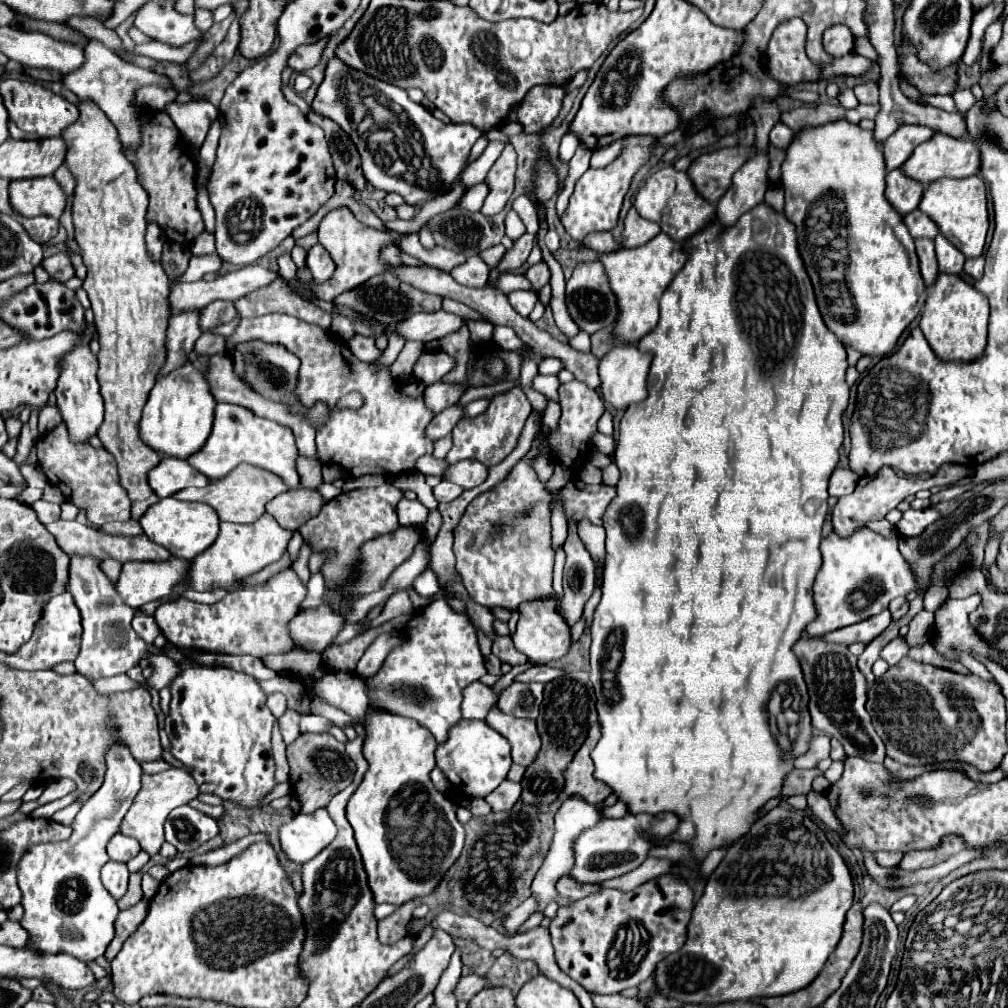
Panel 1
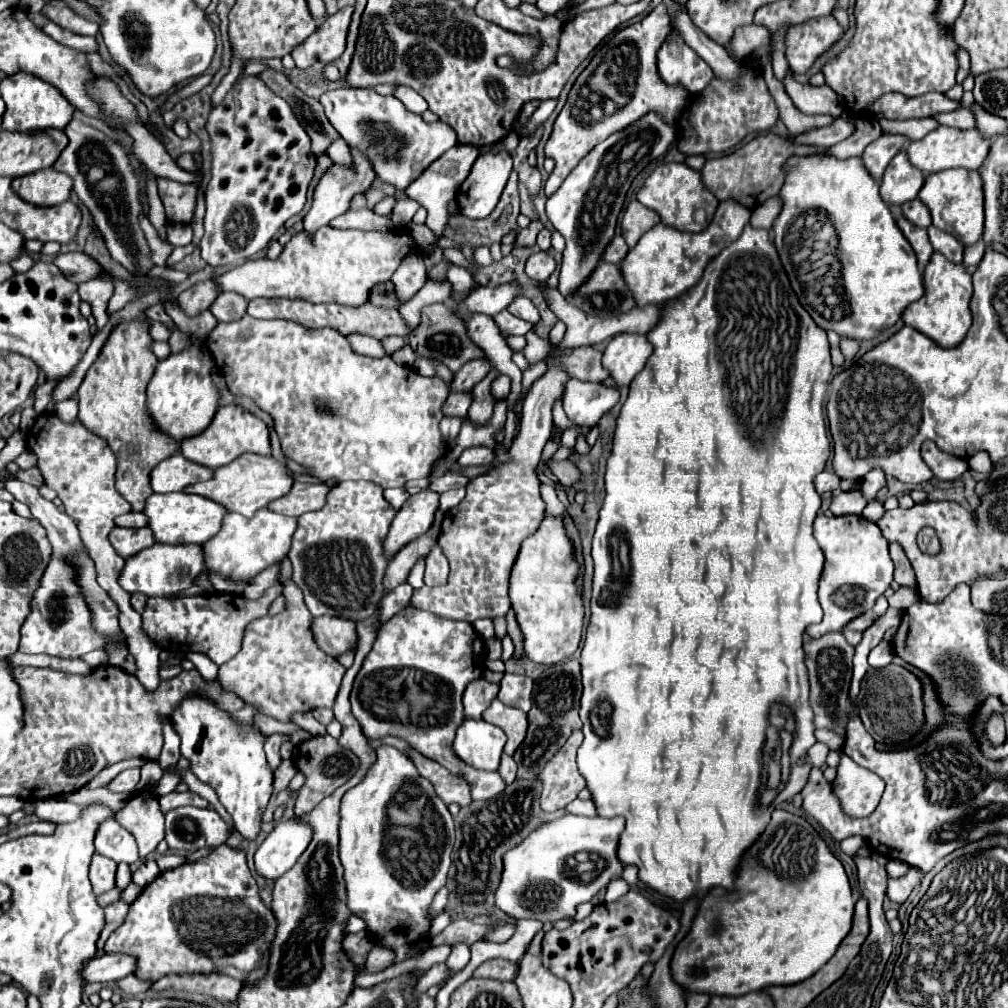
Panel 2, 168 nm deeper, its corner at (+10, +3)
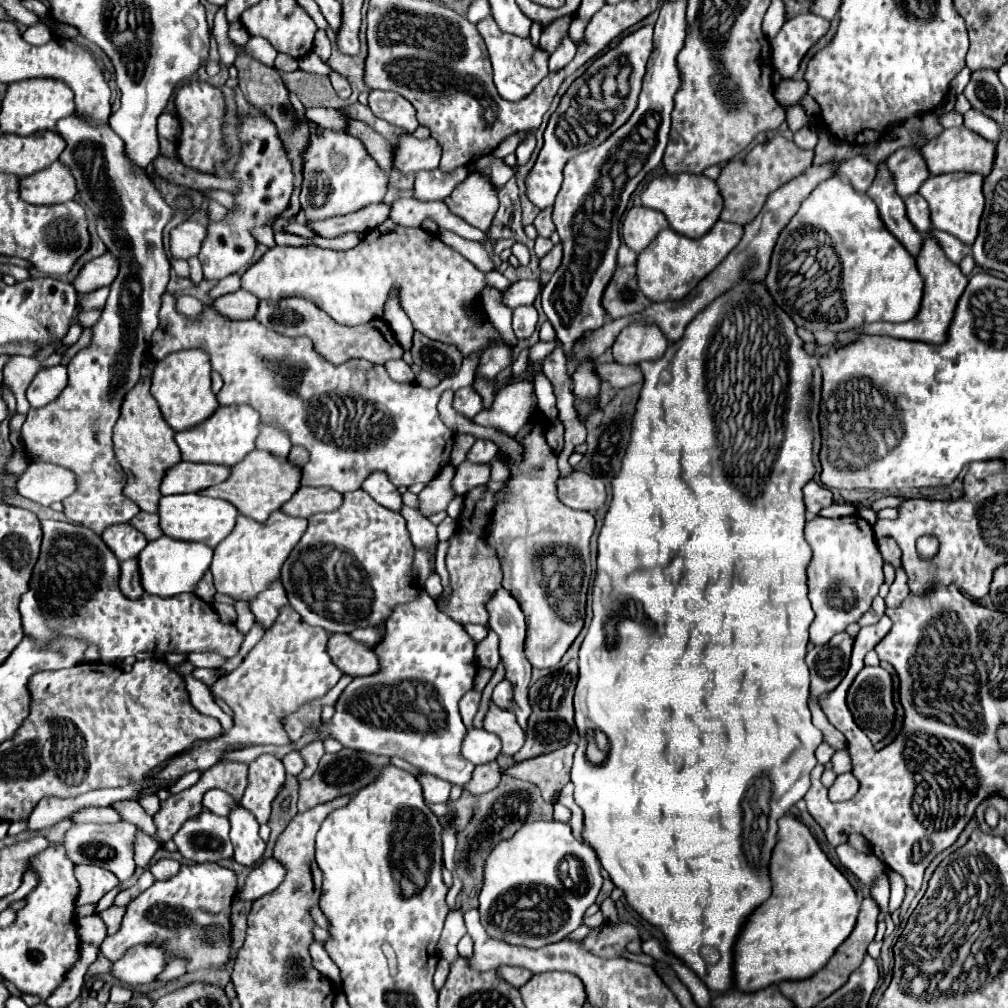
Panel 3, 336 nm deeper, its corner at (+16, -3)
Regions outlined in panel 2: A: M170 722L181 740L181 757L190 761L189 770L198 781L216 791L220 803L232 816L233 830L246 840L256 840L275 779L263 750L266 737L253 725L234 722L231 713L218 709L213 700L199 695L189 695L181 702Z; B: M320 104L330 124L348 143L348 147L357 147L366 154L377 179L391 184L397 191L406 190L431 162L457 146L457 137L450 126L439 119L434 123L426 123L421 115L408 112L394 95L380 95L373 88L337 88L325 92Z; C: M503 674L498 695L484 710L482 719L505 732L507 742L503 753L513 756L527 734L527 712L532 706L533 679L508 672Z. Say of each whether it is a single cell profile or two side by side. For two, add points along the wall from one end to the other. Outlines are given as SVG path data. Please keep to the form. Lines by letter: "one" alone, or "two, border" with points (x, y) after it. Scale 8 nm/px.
A: one
B: one
C: two, border (496, 697), (507, 705), (518, 707), (526, 712)

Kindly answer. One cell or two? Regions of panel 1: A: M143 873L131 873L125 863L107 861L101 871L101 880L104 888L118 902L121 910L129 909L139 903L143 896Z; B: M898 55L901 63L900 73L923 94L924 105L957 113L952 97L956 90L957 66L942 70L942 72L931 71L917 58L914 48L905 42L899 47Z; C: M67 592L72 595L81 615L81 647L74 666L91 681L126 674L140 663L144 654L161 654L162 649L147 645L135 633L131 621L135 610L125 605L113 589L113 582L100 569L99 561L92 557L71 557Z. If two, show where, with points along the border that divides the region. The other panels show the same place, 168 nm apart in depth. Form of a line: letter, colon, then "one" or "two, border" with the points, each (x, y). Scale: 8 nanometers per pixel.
A: two, border (131, 873), (128, 876), (125, 893), (117, 900)
B: two, border (951, 94), (934, 93), (923, 95)
C: one

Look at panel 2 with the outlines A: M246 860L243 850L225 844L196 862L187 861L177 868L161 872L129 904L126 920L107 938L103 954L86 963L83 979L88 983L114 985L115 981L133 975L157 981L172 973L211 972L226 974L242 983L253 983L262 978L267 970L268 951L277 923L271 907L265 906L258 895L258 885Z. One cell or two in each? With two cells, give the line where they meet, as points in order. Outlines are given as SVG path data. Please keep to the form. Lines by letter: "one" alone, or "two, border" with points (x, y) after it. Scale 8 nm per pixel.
A: two, border (104, 952), (132, 954), (136, 959), (135, 974)

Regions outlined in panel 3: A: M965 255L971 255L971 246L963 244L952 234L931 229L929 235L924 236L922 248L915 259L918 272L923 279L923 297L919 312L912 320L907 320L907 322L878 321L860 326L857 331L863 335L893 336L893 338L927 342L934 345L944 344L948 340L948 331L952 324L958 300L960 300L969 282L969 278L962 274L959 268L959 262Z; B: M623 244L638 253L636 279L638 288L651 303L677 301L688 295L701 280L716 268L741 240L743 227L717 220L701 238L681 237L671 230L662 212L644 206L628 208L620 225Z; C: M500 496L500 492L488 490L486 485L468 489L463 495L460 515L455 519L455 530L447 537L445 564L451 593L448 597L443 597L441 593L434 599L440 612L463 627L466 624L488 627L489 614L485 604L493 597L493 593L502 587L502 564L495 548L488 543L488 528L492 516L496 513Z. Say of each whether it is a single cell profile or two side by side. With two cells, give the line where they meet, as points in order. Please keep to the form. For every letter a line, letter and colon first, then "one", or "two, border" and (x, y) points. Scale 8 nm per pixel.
A: two, border (928, 235), (937, 243), (948, 259), (958, 264)
B: two, border (668, 228), (662, 229), (638, 253)
C: one

